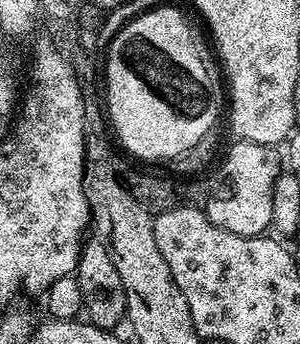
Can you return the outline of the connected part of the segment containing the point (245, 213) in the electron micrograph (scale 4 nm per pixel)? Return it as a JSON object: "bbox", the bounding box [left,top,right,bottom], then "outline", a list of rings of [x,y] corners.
{"bbox":[203,140,283,236],"outline":[[[237,140],[220,157],[221,165],[213,176],[209,197],[203,203],[206,218],[219,230],[231,230],[231,234],[260,236],[271,228],[271,190],[283,171],[283,160],[276,147]]]}

